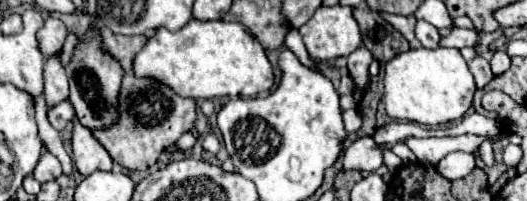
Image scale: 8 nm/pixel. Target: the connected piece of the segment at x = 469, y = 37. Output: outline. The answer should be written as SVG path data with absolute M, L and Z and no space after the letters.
M452 28L452 32L440 40L440 46L450 46L450 48L464 48L464 46L476 46L480 40L480 34L476 30L462 30L462 28Z

